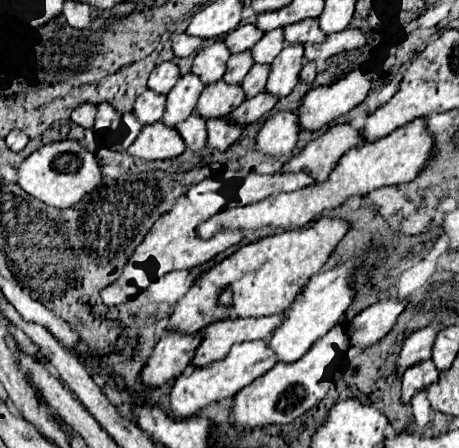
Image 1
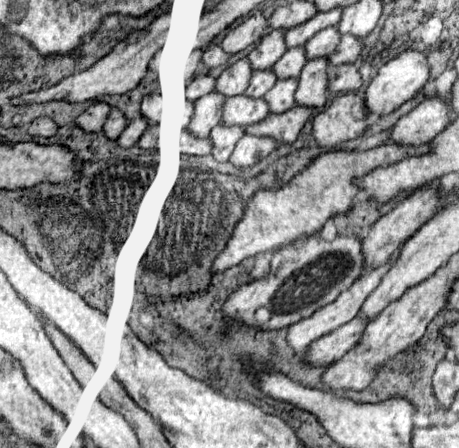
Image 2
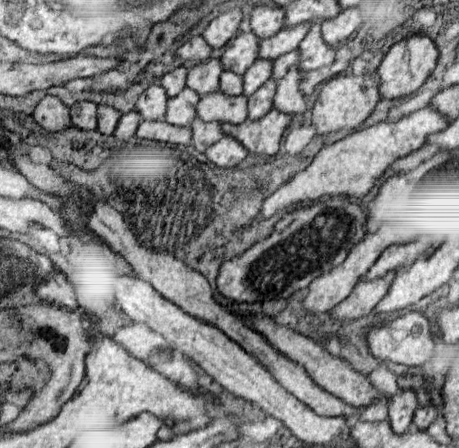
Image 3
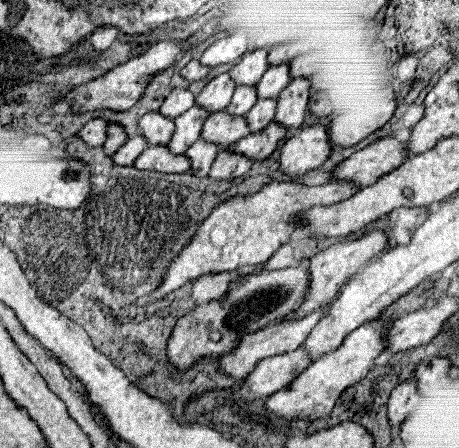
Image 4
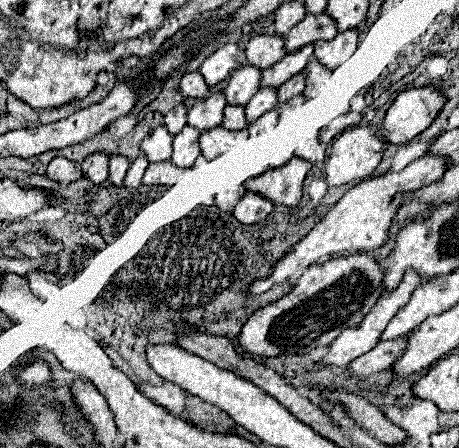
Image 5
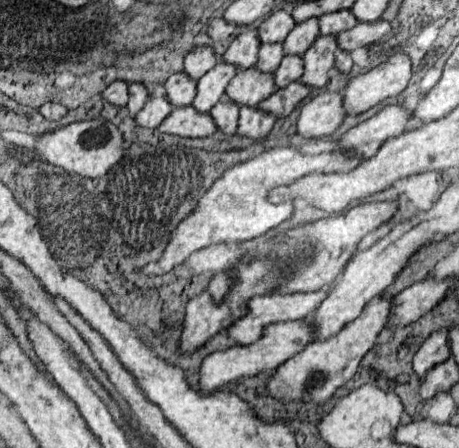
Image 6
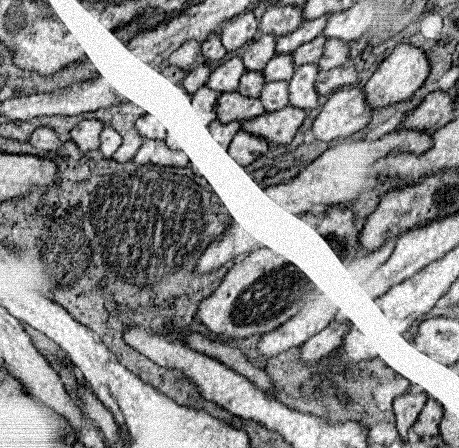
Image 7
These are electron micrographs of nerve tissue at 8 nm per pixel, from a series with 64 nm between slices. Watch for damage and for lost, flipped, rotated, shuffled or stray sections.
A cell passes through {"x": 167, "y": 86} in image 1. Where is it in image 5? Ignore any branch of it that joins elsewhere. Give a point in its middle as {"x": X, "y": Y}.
{"x": 176, "y": 119}

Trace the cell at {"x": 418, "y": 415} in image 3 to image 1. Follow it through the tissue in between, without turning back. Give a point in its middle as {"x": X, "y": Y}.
{"x": 419, "y": 376}

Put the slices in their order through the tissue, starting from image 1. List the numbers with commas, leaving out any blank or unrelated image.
1, 6, 4, 2, 7, 5, 3

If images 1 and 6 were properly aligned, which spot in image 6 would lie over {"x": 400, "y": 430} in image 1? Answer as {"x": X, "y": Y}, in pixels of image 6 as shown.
{"x": 421, "y": 418}

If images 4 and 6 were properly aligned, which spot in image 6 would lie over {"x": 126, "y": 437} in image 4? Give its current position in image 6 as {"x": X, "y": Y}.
{"x": 148, "y": 403}

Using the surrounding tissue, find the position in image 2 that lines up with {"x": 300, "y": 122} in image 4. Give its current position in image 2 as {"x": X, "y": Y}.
{"x": 328, "y": 93}

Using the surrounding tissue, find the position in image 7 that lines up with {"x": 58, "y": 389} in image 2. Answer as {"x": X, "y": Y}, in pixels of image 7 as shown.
{"x": 51, "y": 388}

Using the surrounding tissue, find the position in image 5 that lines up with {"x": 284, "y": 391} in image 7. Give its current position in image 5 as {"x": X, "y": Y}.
{"x": 315, "y": 413}

